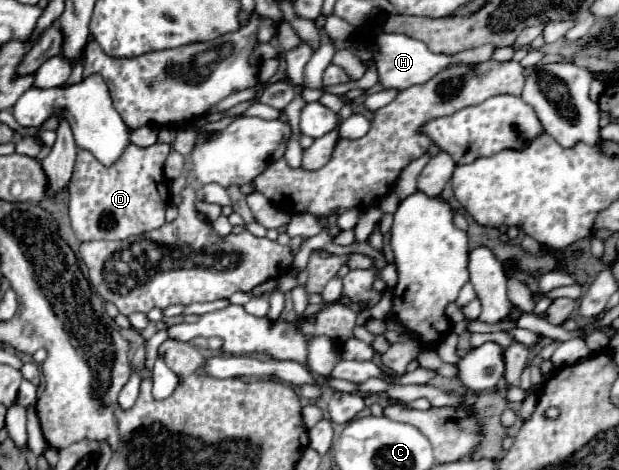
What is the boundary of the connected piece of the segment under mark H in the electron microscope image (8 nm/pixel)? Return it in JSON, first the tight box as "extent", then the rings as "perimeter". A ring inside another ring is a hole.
{"extent":[373,33,497,91],"perimeter":[[[379,33],[375,37],[375,41],[373,41],[373,49],[375,49],[377,71],[379,71],[379,83],[385,89],[403,91],[403,89],[407,89],[411,85],[429,81],[433,75],[437,75],[441,69],[445,69],[451,63],[459,63],[459,61],[467,63],[467,65],[483,63],[483,61],[487,61],[493,55],[497,45],[481,45],[477,49],[463,51],[463,53],[457,53],[457,55],[437,55],[437,53],[431,53],[427,49],[427,45],[423,41],[419,41],[419,39],[407,37],[403,33]]]}

